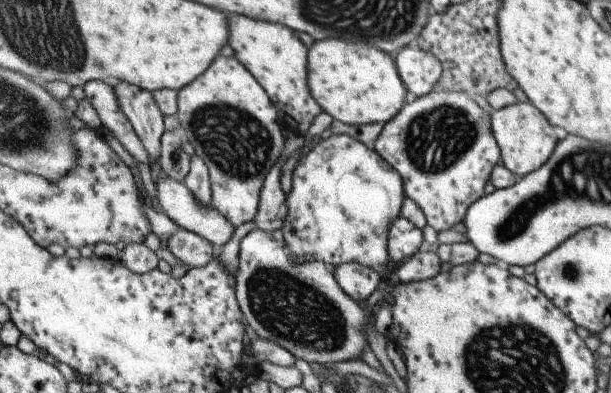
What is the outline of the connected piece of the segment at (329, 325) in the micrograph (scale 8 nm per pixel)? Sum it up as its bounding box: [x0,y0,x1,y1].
[234,228,372,367]

